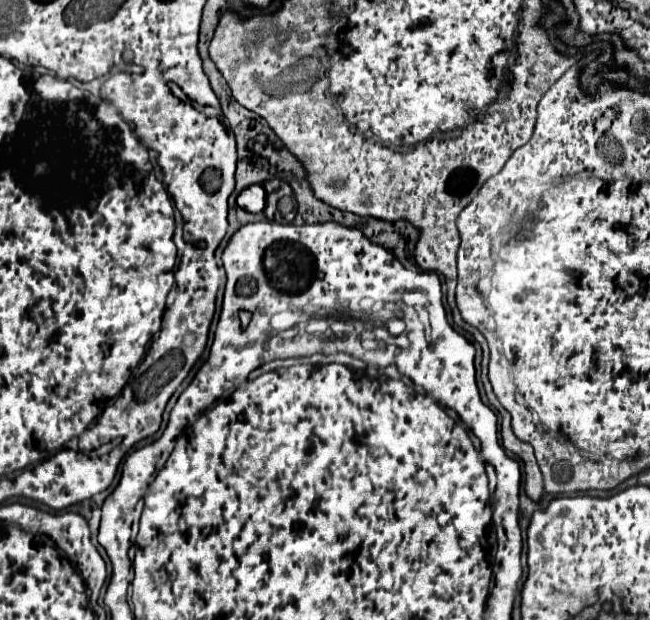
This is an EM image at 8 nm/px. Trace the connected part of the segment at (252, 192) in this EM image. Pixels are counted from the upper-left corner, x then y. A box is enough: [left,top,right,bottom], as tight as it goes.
[238,184,266,212]

